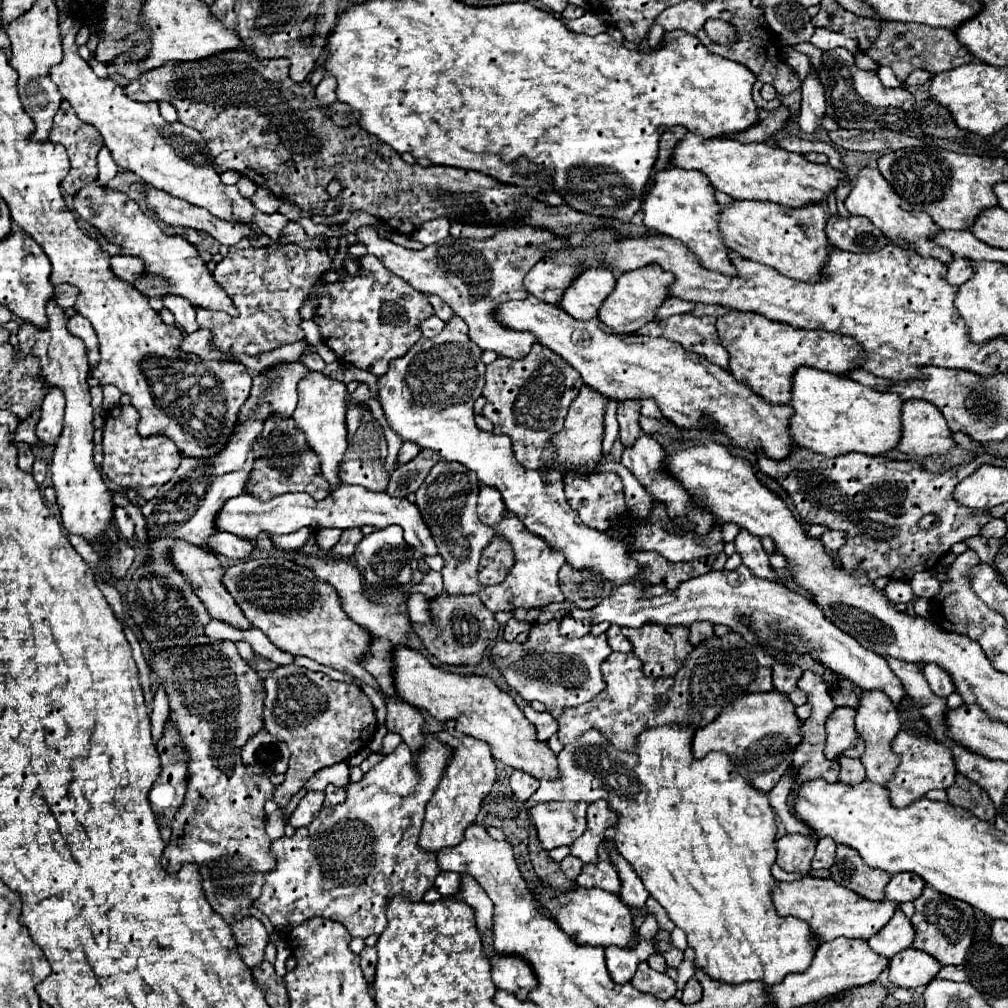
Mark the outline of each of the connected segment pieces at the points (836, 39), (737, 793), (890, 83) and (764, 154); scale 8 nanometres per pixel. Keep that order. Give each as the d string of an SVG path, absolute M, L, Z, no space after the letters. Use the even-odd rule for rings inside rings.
M816 28L814 34L812 34L812 38L810 38L810 42L814 46L818 46L820 50L832 50L832 48L838 48L838 46L848 48L852 54L856 54L860 50L858 44L856 44L856 40L852 40L852 38L848 38L848 36L840 34L840 32L826 30L826 28Z
M660 726L656 730L642 732L640 738L638 738L640 740L638 748L634 752L620 752L602 734L598 734L596 730L588 730L578 742L574 742L570 746L564 746L564 750L556 756L558 758L558 770L560 770L562 776L556 778L556 780L540 780L540 788L532 794L532 798L528 800L528 806L538 804L538 802L552 802L552 800L560 800L560 802L580 802L580 800L594 802L598 798L604 798L612 806L612 810L616 810L618 816L620 816L618 824L616 824L616 836L614 836L616 850L632 864L632 868L636 870L636 874L644 882L650 896L668 912L670 920L686 932L688 946L694 950L696 966L706 976L710 976L712 980L720 980L720 982L726 982L726 984L738 984L738 982L746 982L746 980L762 980L766 986L780 984L786 974L804 972L810 966L820 940L810 930L810 926L804 924L802 920L798 920L794 916L778 916L776 910L774 910L772 890L776 888L776 880L774 880L770 868L776 860L776 848L774 848L776 824L774 824L774 812L768 804L766 794L760 794L744 778L740 778L734 772L734 768L730 764L730 758L722 752L712 752L712 754L704 756L702 760L696 760L692 756L692 736L694 736L694 730L688 728L688 726Z
M880 66L878 68L878 78L882 80L882 84L886 88L896 88L896 86L902 86L902 82L894 76L894 72L888 68L888 66Z
M688 132L672 152L672 166L700 170L708 176L710 184L732 196L734 200L770 200L788 208L798 208L812 202L824 202L828 192L838 186L842 178L830 164L812 164L802 154L794 154L772 146L768 142L738 142L734 138L704 138Z

